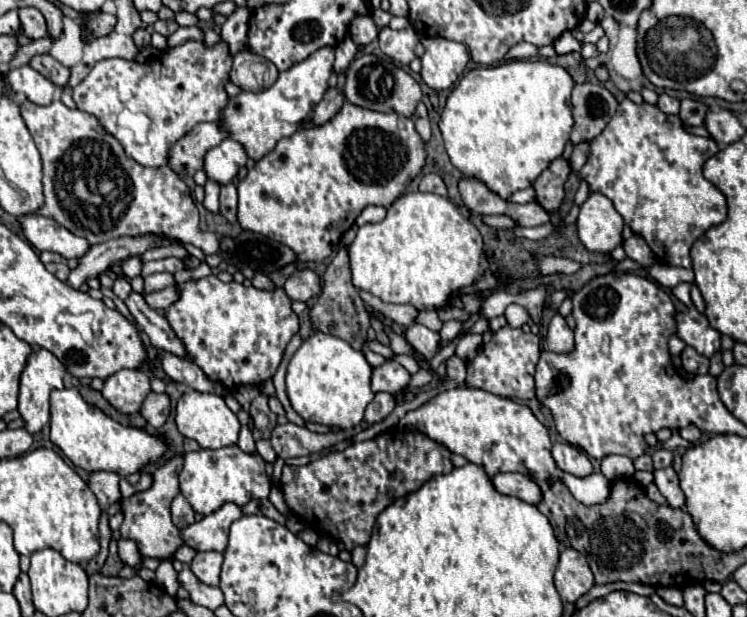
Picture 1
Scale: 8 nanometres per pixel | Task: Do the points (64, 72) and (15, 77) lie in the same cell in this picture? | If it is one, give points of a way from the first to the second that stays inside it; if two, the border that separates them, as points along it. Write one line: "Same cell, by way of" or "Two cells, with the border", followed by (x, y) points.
Two cells, with the border (30, 64), (32, 69), (44, 75), (46, 79), (53, 81), (54, 85), (57, 85), (60, 89)

